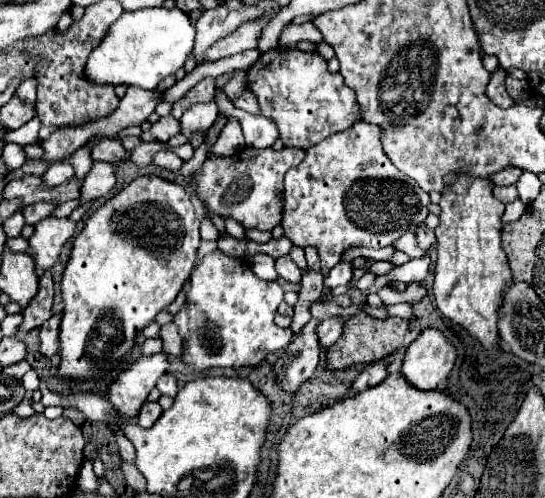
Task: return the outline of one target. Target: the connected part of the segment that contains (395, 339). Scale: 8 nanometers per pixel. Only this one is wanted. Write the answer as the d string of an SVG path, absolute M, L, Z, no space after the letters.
M357 313L351 319L347 319L341 339L335 341L331 345L331 349L327 349L327 367L329 369L345 369L351 363L371 363L389 353L395 353L403 345L403 337L405 337L407 329L409 329L409 321L405 321L401 317L377 319L367 313Z

